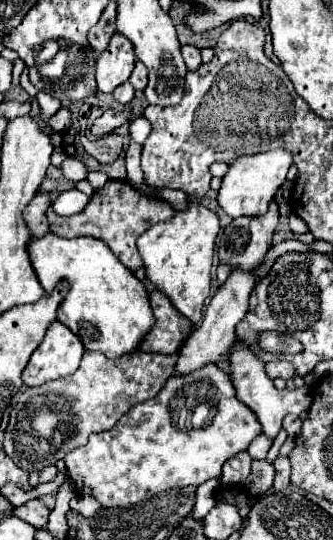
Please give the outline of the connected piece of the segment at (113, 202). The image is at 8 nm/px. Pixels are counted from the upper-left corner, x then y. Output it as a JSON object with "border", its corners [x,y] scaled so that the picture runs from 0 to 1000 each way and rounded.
{"border":[[[321,335],[309,350],[291,350],[279,357],[279,369],[267,372],[267,380],[231,398],[183,402],[153,383],[141,391],[153,431],[165,431],[177,439],[201,439],[201,443],[243,439],[243,435],[273,435],[285,443],[303,443],[327,454],[327,461],[345,469],[345,476],[357,476],[357,483],[393,502],[429,494],[423,472],[405,454],[411,439],[429,428],[441,428],[441,420],[514,406],[514,398],[526,398],[526,387],[502,372],[417,357],[387,335]]]}

